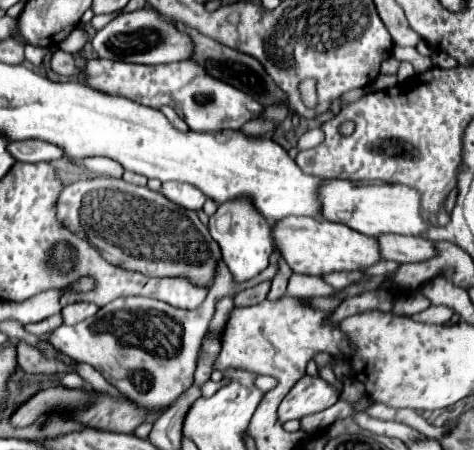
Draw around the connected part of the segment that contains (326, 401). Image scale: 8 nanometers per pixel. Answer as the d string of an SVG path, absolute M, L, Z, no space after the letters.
M303 376L279 404L277 418L281 424L285 424L287 420L321 412L333 406L337 400L339 400L337 390L323 378Z

